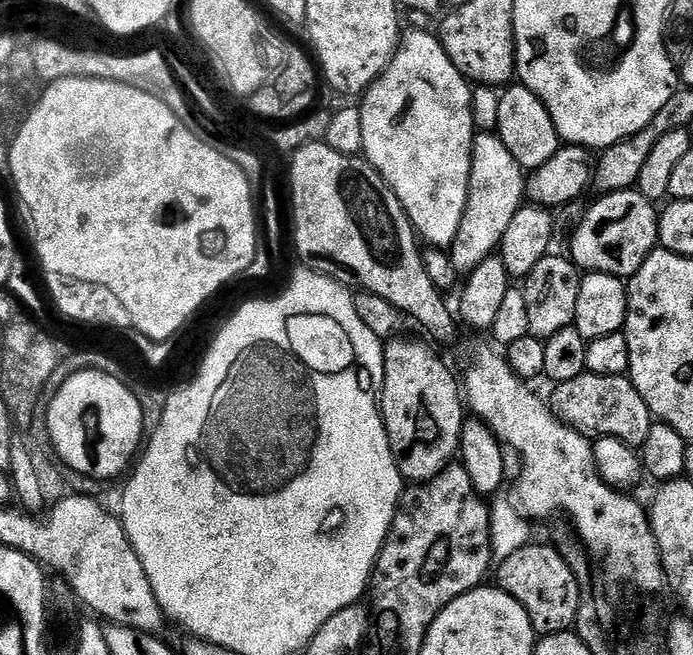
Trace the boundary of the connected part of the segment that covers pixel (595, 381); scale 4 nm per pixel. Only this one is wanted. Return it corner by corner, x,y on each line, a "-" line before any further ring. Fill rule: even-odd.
586,371
578,378
570,378
570,382
555,385
551,390
552,413
563,424
568,424
574,431
581,432
589,438
613,436
626,442
631,448
643,449
646,434
650,434
654,417
642,394
638,394
627,375
603,376

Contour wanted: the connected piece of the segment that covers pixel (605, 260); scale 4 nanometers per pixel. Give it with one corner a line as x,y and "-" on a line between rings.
632,188
605,193
601,197
587,210
577,226
568,250
570,258
578,268
586,272
608,273
621,278
631,278
659,243
659,213
657,209
654,210
653,201
646,199
638,190

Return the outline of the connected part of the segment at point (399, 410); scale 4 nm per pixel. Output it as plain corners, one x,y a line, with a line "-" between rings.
393,338
384,344
384,387
380,413
390,438
390,450
400,475
413,485
424,485
442,474
457,459
466,404
458,376
420,340

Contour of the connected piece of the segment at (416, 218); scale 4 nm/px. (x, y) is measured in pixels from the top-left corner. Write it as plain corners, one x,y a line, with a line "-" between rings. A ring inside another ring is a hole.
405,31
400,46
397,48
396,53
392,55
392,61
388,64
387,70
369,86
367,92
363,93
362,99
358,104
360,113
362,114
362,146
364,147
362,155
364,159
374,166
374,170
378,170
378,174
388,183
390,190
394,190
398,202
402,202
402,206
410,218
412,227
416,230
417,237
425,245
441,250
451,249
452,244
458,238
458,226
462,226
462,218
464,217
466,202
468,201
468,191
470,190
472,139
477,134
478,125
472,121
472,92
468,87
470,87
469,81
466,79
464,73
456,69
454,62
446,54
439,35
432,33
431,36
428,32

